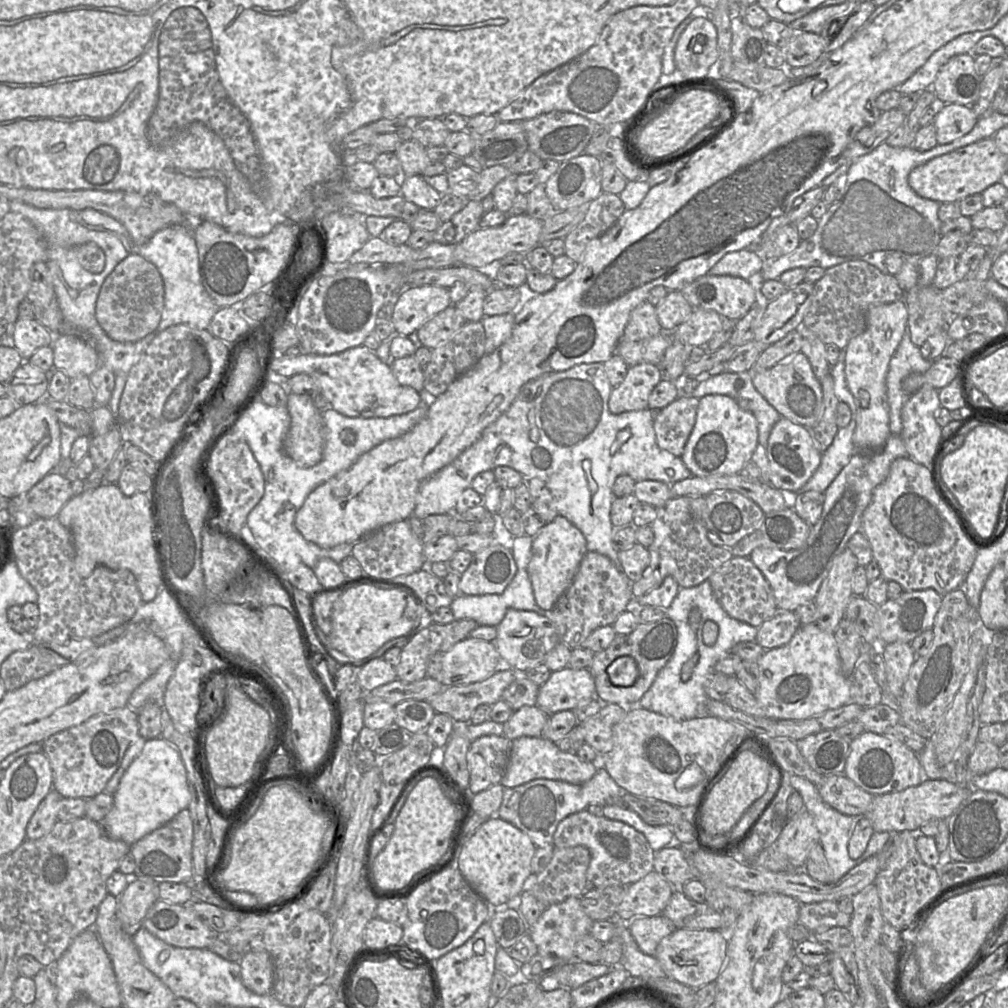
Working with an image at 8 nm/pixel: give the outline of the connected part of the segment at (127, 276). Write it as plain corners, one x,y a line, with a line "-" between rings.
138,254
124,258
104,280
95,307
96,319
106,335
117,342
135,342
153,332
164,306
163,279
154,264

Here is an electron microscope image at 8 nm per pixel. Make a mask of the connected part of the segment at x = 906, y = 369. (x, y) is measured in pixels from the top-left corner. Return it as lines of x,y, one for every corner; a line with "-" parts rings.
908,327
889,362
886,375
887,403
889,407
889,426
892,434
902,432
901,412
910,396
902,389
902,381
911,373
924,373
932,366
932,361
924,359
920,347
911,341

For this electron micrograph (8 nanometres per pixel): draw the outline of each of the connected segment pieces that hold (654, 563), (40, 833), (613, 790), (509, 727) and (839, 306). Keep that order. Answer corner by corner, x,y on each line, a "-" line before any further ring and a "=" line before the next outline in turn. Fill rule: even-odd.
672,497
662,506
655,507
656,518
651,524
654,541
647,548
650,562
642,577
632,583
633,600
661,585
665,577
672,576
682,588
697,586
733,558
731,549
712,544
707,536
703,519
705,497
=
54,789
40,802
26,827
26,839
37,840
46,836
58,821
62,795
=
598,766
595,775
582,784
571,784
559,780
535,779
525,784
504,788
502,802
497,812
501,819
513,824
529,836
537,848
553,844
553,835
559,822
565,817
587,809
602,806
602,815
611,820
622,821
644,834
654,851
672,844
674,833
668,825
652,826
637,813
622,805
625,790
612,779
603,766
=
536,705
522,706
504,723
503,735
511,741
522,736
542,737
549,715
=
855,260
826,269
823,277
814,284
814,293
809,308
799,329
807,329
819,337
825,345
836,345
843,350
851,339
866,329
868,310
877,305
903,300
905,292
900,288
895,276
882,273
875,266

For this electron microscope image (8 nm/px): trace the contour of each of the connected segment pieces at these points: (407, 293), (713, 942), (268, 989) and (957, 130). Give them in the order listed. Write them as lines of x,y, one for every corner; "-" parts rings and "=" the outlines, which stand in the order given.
432,285
405,288
393,304
392,323
395,331
406,336
417,332
424,323
451,304
449,288
=
676,929
659,943
655,957
660,962
667,977
699,989
711,982
716,982
726,960
728,934
721,930
=
245,951
239,964
242,982
247,989
258,995
272,993
274,963
267,951
=
956,103
946,104
936,114
934,126
936,140
939,145
949,144
968,134
975,126
979,117
968,105

